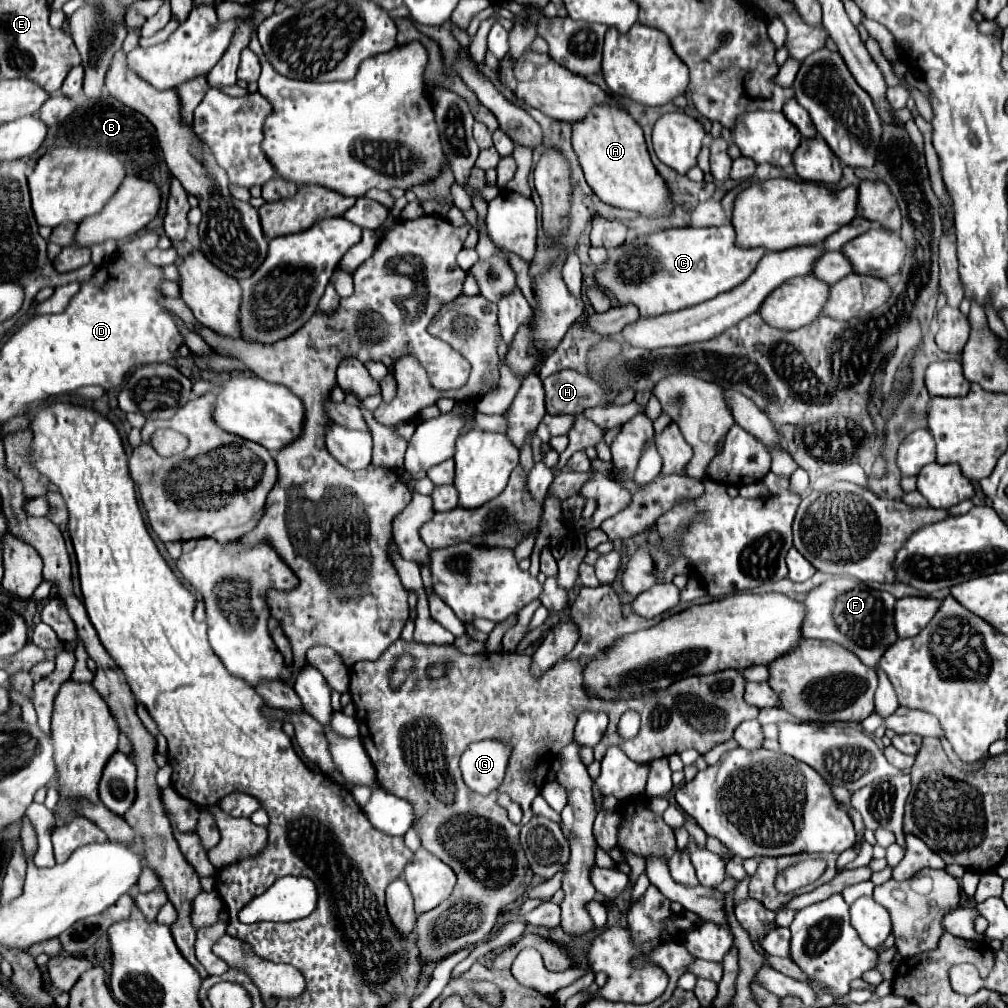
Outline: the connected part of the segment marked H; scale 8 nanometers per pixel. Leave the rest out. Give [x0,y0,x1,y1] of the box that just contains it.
[543,370,607,414]

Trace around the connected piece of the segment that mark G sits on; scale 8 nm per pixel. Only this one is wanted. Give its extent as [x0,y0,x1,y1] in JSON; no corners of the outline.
[461,738,511,794]

